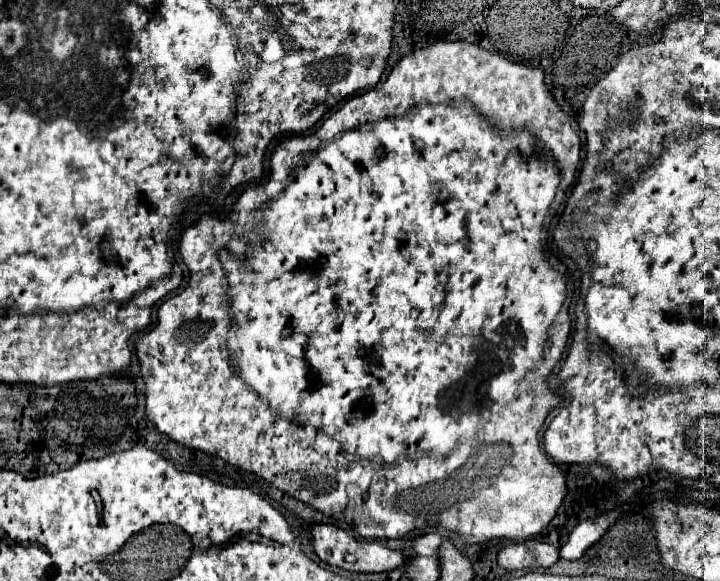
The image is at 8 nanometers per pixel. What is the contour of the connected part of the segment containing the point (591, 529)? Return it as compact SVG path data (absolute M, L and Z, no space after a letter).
M605 515L597 517L597 519L587 519L587 521L581 521L571 533L569 533L569 541L561 547L561 557L563 559L569 559L569 561L575 561L575 559L581 559L585 555L585 551L595 545L603 535L605 531L613 525L613 521L609 521Z

